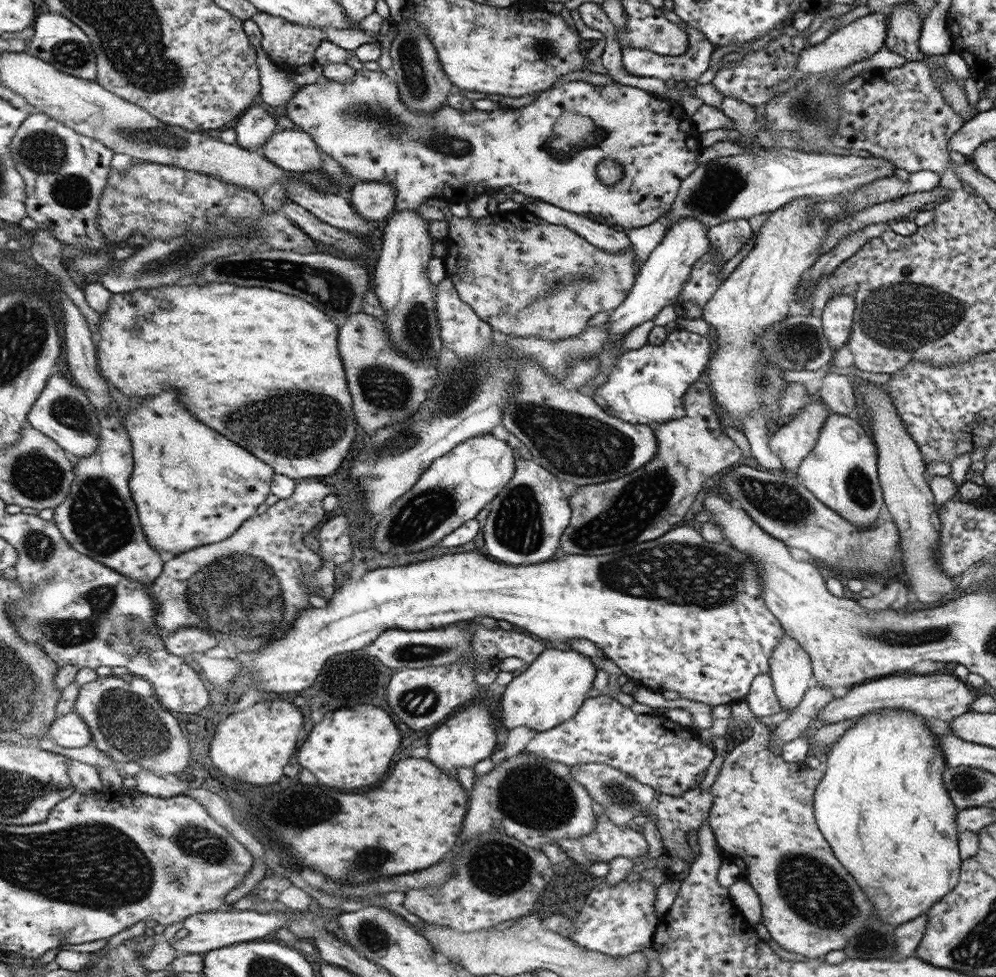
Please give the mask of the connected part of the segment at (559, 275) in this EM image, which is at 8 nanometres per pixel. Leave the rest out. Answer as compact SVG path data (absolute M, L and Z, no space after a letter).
M525 208L514 212L496 211L481 219L459 218L448 213L446 220L449 222L448 255L443 261L448 277L456 285L461 300L502 334L533 336L552 342L578 336L587 329L592 316L600 312L610 314L624 303L641 267L637 265L633 247L617 253L598 249L578 233L550 224Z

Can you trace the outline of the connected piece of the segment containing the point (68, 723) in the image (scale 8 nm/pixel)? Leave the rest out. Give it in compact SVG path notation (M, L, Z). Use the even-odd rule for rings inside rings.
M75 712L56 718L56 722L48 728L48 737L62 748L82 748L92 742L88 726Z

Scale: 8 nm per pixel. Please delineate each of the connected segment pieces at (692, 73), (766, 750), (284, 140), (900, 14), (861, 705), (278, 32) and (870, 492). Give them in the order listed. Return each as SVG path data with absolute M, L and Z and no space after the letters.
M684 22L686 25L686 32L688 35L689 49L680 56L669 57L662 56L652 52L648 49L639 49L639 48L624 48L623 50L623 67L634 76L647 76L648 78L661 78L662 80L670 80L673 78L677 81L685 80L697 80L708 70L710 56L713 50L716 48L708 40L706 35L703 35L703 32L700 32L697 28L694 28L688 23Z
M755 722L752 728L753 735L727 753L711 784L709 790L713 803L708 821L724 858L739 867L740 877L748 881L758 894L761 923L771 938L788 952L802 954L808 959L823 959L832 950L842 950L850 942L850 938L854 938L854 934L870 918L872 904L868 902L856 880L842 868L814 822L816 802L812 802L812 796L816 796L816 784L821 783L824 776L824 764L820 764L818 768L808 768L802 761L786 762L782 756L776 756L770 750L772 731L768 726Z
M283 129L273 132L263 142L264 157L280 169L296 174L308 174L322 170L322 152L307 132Z
M908 5L892 8L887 12L889 23L885 47L900 56L905 56L909 61L921 61L926 58L927 55L920 47L923 21L918 17L918 13Z
M926 675L926 676L894 676L880 677L868 681L864 684L851 687L844 692L834 694L834 698L829 702L822 712L818 712L818 722L824 722L824 725L836 724L845 720L851 720L854 717L866 715L872 710L882 710L882 708L900 708L908 712L919 715L920 717L934 718L942 721L952 722L962 714L971 712L970 705L974 700L978 700L978 693L970 688L965 682L959 680L956 676Z
M262 11L251 16L250 20L254 22L255 27L260 28L262 33L261 47L267 52L272 62L286 73L293 72L303 64L316 62L314 51L318 48L320 42L325 39L326 35L323 28L319 26L300 26L285 18L274 17Z
M833 413L829 415L820 429L814 449L806 455L804 460L801 460L800 466L792 472L798 474L798 479L802 480L802 484L805 484L818 500L840 513L852 524L858 525L861 529L867 529L875 523L885 499L882 498L883 488L880 488L879 476L876 476L876 456L880 456L880 454L876 454L876 446L874 446L872 438L866 434L866 430L848 415Z

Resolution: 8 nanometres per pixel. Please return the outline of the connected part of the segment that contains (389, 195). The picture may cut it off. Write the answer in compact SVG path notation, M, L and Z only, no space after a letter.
M360 181L351 192L350 204L362 217L373 220L389 218L394 213L396 188L380 181Z

